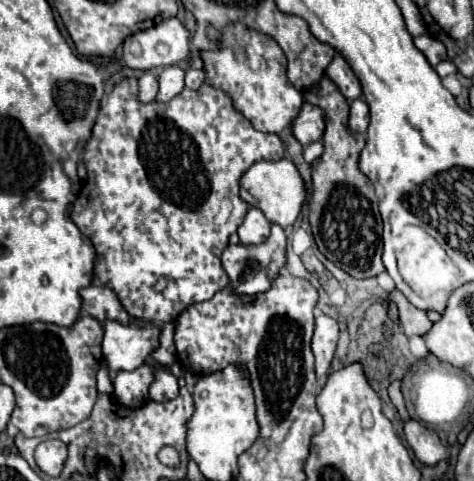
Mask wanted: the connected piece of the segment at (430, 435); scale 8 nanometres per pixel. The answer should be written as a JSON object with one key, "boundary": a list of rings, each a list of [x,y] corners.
{"boundary":[[[406,420],[404,422],[404,436],[408,440],[408,444],[412,446],[416,458],[422,464],[436,464],[438,460],[446,458],[446,448],[442,446],[438,434],[434,430],[430,430],[428,426],[420,424],[418,420]]]}

